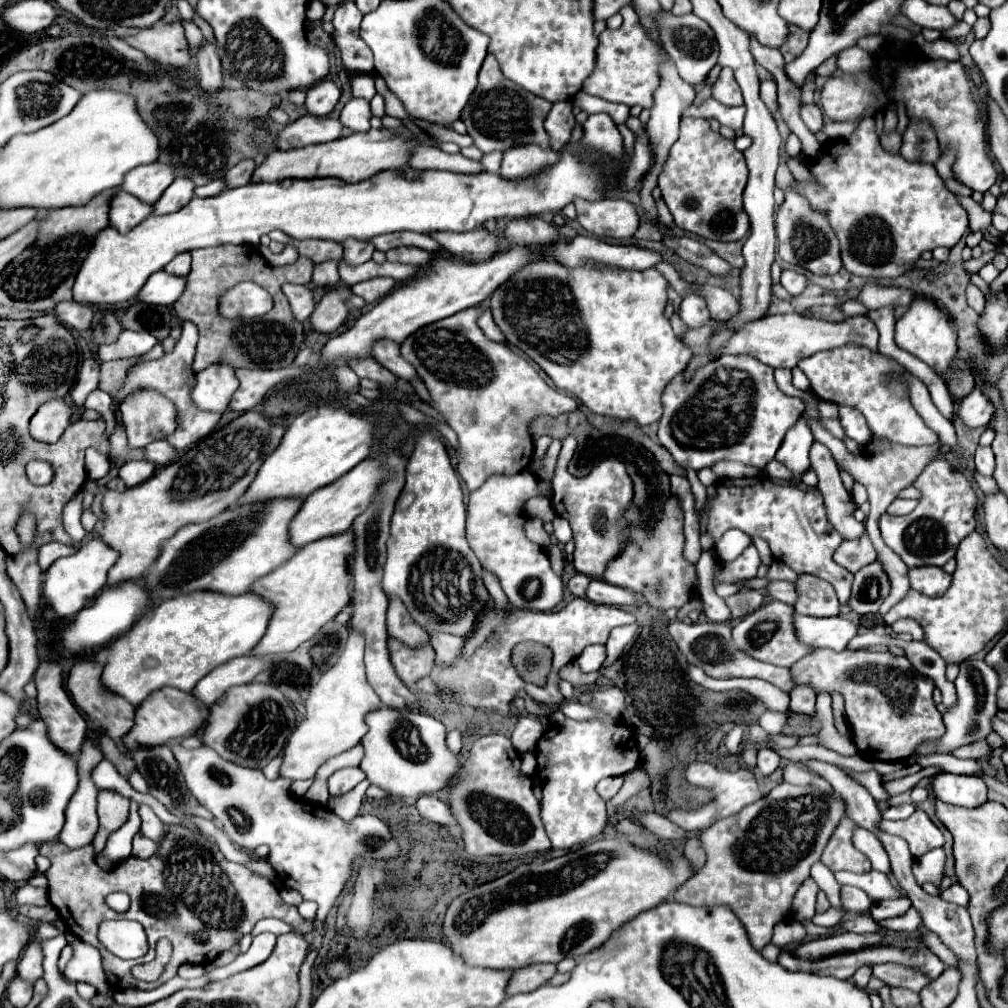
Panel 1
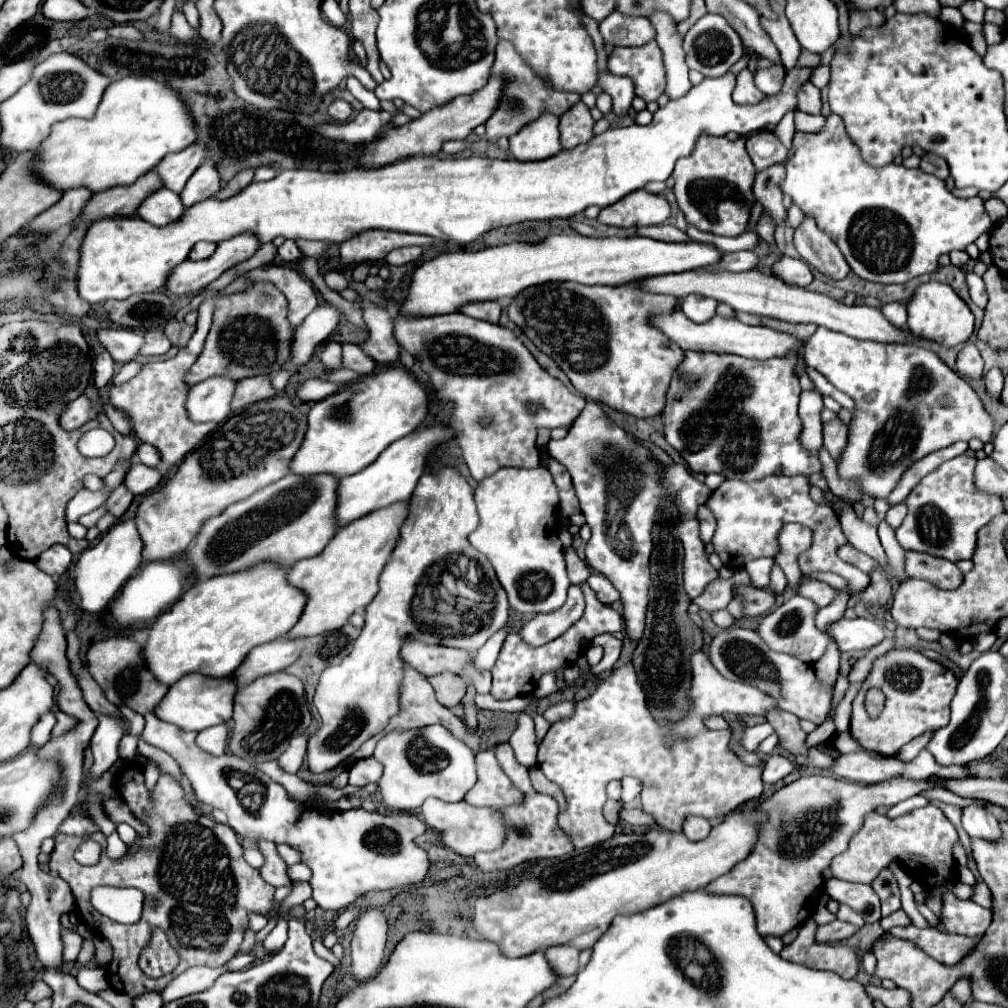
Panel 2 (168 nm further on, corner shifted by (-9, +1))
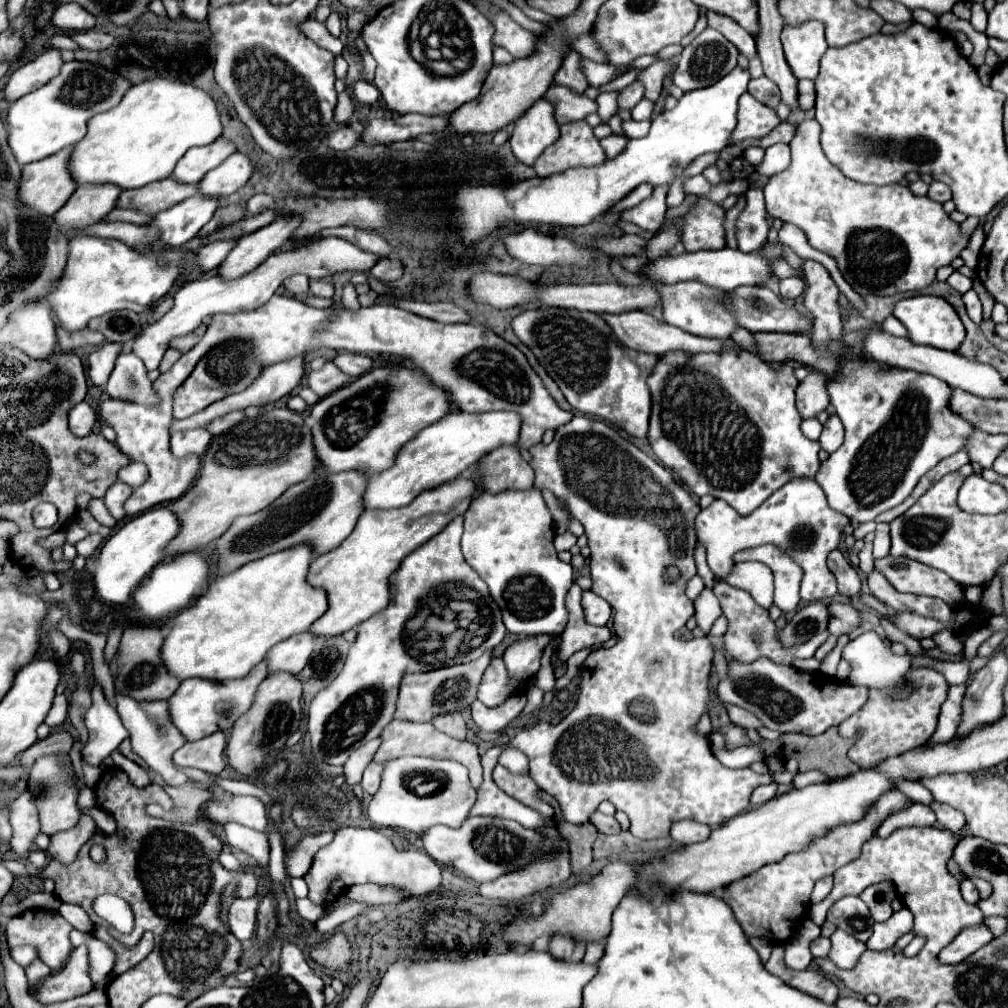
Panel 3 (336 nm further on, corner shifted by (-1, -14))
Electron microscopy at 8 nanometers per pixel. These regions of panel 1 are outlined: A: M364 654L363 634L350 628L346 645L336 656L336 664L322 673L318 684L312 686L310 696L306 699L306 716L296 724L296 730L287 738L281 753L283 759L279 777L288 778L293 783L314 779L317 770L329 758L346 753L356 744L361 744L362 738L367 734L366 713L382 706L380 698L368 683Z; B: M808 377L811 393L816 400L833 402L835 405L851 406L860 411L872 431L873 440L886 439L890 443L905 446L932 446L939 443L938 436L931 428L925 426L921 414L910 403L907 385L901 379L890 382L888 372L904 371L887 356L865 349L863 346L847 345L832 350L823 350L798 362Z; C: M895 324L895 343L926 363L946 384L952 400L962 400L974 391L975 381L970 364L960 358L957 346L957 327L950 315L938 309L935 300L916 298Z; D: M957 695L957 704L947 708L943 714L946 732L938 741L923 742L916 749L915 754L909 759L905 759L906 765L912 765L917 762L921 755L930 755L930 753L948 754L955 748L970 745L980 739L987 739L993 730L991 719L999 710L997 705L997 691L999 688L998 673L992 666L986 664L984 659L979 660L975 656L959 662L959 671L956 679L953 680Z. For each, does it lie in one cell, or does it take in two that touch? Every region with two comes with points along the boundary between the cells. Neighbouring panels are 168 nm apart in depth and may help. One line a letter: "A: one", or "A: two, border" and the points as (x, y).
A: one
B: one
C: one
D: one

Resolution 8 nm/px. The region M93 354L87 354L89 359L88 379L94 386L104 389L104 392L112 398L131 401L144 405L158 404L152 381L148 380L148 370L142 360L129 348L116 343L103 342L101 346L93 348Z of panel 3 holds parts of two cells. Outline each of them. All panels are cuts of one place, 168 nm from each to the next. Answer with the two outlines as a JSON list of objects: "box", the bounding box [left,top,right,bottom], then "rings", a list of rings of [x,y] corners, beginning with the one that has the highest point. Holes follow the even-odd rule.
[{"box":[87,342,124,389],"rings":[[[103,342],[101,346],[95,346],[93,354],[87,354],[89,359],[88,379],[94,386],[104,389],[109,375],[115,366],[117,356],[124,346],[116,343]]]},{"box":[104,347,158,405],"rings":[[[124,347],[117,356],[104,392],[112,398],[144,405],[158,404],[148,370],[142,360],[129,348]]]}]

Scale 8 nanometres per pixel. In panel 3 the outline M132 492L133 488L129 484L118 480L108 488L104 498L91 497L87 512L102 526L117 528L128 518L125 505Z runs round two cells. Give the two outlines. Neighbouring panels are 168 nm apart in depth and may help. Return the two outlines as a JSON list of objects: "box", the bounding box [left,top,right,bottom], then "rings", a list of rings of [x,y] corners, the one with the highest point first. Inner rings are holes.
[{"box":[102,480,133,523],"rings":[[[118,480],[108,488],[105,497],[102,498],[108,511],[118,520],[119,523],[124,522],[128,518],[125,505],[128,498],[131,497],[133,488],[129,484],[125,484]]]},{"box":[87,497,119,528],"rings":[[[91,497],[89,506],[87,506],[87,512],[102,524],[102,526],[108,526],[109,528],[117,528],[119,526],[118,520],[108,511],[103,499]]]}]

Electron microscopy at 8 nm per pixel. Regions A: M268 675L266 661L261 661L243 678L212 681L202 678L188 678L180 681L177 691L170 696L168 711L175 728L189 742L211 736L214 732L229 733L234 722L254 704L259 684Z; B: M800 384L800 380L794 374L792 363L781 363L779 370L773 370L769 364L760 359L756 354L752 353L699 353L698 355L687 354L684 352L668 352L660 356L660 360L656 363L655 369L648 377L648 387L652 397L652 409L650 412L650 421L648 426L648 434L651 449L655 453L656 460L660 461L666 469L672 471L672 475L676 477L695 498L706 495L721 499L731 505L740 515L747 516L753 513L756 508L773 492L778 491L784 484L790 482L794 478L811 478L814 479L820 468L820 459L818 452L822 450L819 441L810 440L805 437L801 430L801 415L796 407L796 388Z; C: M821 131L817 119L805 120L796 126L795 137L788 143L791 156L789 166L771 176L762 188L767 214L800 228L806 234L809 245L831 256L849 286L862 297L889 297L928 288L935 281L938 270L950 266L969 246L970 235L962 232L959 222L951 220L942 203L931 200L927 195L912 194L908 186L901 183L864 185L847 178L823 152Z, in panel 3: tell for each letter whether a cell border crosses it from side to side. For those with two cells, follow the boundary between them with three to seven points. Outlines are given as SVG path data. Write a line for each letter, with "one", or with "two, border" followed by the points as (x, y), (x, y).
A: one
B: one
C: one

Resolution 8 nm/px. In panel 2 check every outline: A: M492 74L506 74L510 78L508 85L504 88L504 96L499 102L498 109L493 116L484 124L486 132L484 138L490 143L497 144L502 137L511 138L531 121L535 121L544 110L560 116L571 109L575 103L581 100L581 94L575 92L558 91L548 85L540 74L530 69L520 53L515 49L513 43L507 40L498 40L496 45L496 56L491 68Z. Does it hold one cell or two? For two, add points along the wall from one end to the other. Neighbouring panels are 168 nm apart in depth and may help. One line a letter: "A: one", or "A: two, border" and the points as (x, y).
A: one

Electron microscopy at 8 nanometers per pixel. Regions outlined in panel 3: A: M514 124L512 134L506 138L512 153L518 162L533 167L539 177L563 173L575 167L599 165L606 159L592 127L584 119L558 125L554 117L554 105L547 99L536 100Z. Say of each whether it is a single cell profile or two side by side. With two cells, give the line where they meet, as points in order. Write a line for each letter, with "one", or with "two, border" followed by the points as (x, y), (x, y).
A: two, border (560, 125), (558, 138), (538, 156), (532, 166)

